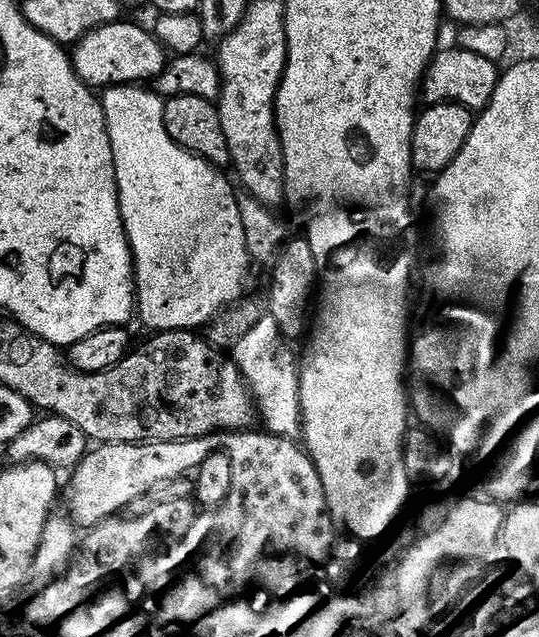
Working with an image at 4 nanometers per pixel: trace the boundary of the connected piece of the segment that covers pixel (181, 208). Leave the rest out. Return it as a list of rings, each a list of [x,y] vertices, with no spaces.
[[[133,83],[130,85],[109,85],[103,90],[100,97],[100,105],[104,108],[104,118],[106,119],[106,131],[110,135],[110,147],[112,148],[112,158],[114,159],[114,175],[116,176],[116,190],[118,191],[118,203],[120,204],[120,214],[122,215],[122,223],[124,224],[124,230],[128,236],[128,246],[132,249],[132,256],[134,258],[134,268],[138,274],[138,296],[136,304],[134,306],[135,312],[138,317],[141,317],[146,324],[149,325],[149,330],[159,331],[162,329],[191,329],[195,330],[196,325],[207,326],[209,322],[213,320],[216,314],[219,314],[226,306],[230,305],[236,298],[241,296],[240,288],[244,285],[244,276],[248,273],[248,261],[250,262],[250,254],[248,251],[248,244],[246,243],[246,235],[244,234],[244,228],[242,227],[242,215],[238,211],[238,203],[236,202],[237,190],[232,189],[232,185],[223,177],[221,170],[217,166],[212,165],[209,161],[204,161],[198,155],[194,155],[190,151],[186,151],[178,143],[174,143],[174,139],[170,139],[170,135],[166,131],[166,127],[162,123],[162,107],[164,102],[159,93],[153,91],[148,87],[141,87],[139,84]]]

